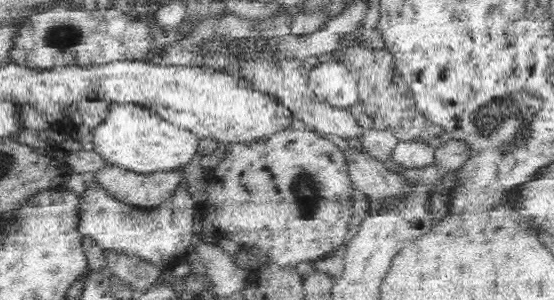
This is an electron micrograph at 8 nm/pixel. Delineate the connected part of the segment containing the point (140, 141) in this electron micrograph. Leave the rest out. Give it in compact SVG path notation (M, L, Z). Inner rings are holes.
M135 103L110 105L106 119L91 132L95 151L104 157L108 165L126 171L152 173L180 169L197 159L199 139L188 130L163 120L158 114Z

